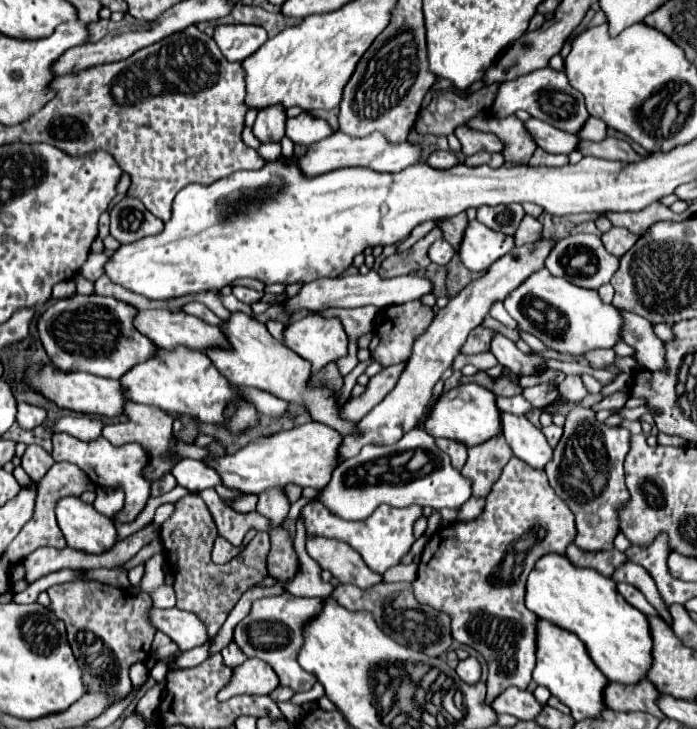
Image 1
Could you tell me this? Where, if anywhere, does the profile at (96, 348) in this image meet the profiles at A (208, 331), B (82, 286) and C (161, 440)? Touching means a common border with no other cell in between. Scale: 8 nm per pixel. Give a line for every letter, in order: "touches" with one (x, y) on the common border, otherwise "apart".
A: touches (142, 333)
B: touches (85, 295)
C: apart

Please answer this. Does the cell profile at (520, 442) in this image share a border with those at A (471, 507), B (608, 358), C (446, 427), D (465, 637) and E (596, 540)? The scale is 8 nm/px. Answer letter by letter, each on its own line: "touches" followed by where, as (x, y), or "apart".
A: apart
B: apart
C: touches (500, 421)
D: touches (528, 463)
E: touches (550, 459)

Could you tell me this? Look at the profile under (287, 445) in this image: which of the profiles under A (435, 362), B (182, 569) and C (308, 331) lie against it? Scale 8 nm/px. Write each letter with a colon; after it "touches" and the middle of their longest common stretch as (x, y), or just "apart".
A: touches (337, 450)
B: apart
C: apart

